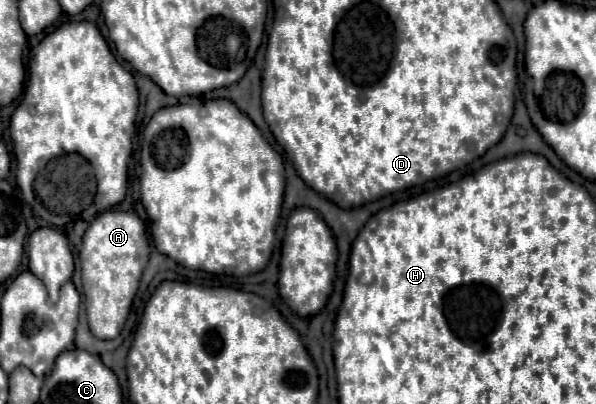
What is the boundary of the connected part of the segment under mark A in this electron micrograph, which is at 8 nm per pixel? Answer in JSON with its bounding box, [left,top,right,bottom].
[79,210,149,340]

